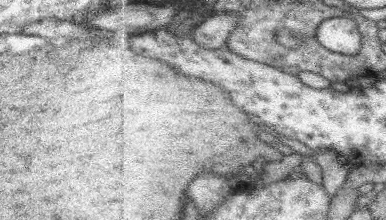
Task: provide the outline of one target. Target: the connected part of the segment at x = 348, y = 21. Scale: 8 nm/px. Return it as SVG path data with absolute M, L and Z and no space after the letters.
M348 17L328 18L318 30L320 44L330 52L355 55L363 46L362 34L357 22Z

